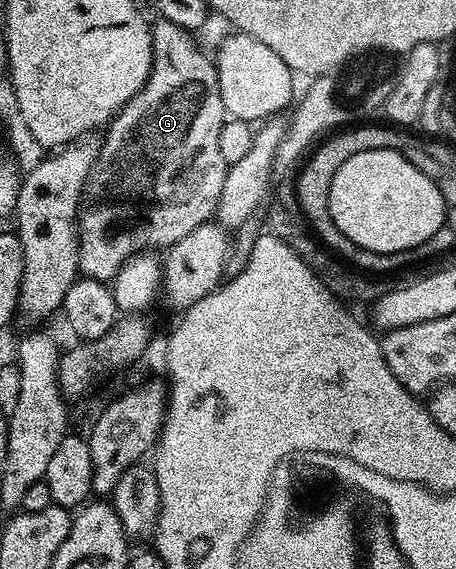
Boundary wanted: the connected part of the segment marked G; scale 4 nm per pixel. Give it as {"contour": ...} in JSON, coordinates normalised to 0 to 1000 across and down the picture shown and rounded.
{"contour":[[[349,30],[331,44],[331,128],[322,134],[322,144],[314,149],[314,158],[296,170],[289,170],[259,199],[252,200],[232,228],[235,243],[224,243],[217,258],[217,276],[208,288],[200,292],[200,306],[191,309],[191,320],[182,325],[182,344],[173,364],[169,383],[169,401],[173,404],[173,478],[184,487],[200,487],[206,494],[228,497],[250,496],[261,473],[279,460],[279,453],[294,452],[307,441],[325,436],[329,424],[340,424],[349,409],[331,395],[366,395],[368,432],[386,431],[423,399],[443,395],[447,388],[461,388],[471,380],[471,366],[485,350],[485,329],[493,329],[493,308],[498,306],[498,288],[485,272],[480,246],[485,244],[485,223],[493,211],[493,193],[485,174],[485,153],[480,151],[480,134],[471,123],[469,105],[461,98],[436,88],[436,79],[425,72],[421,53],[388,47],[368,30]]]}

